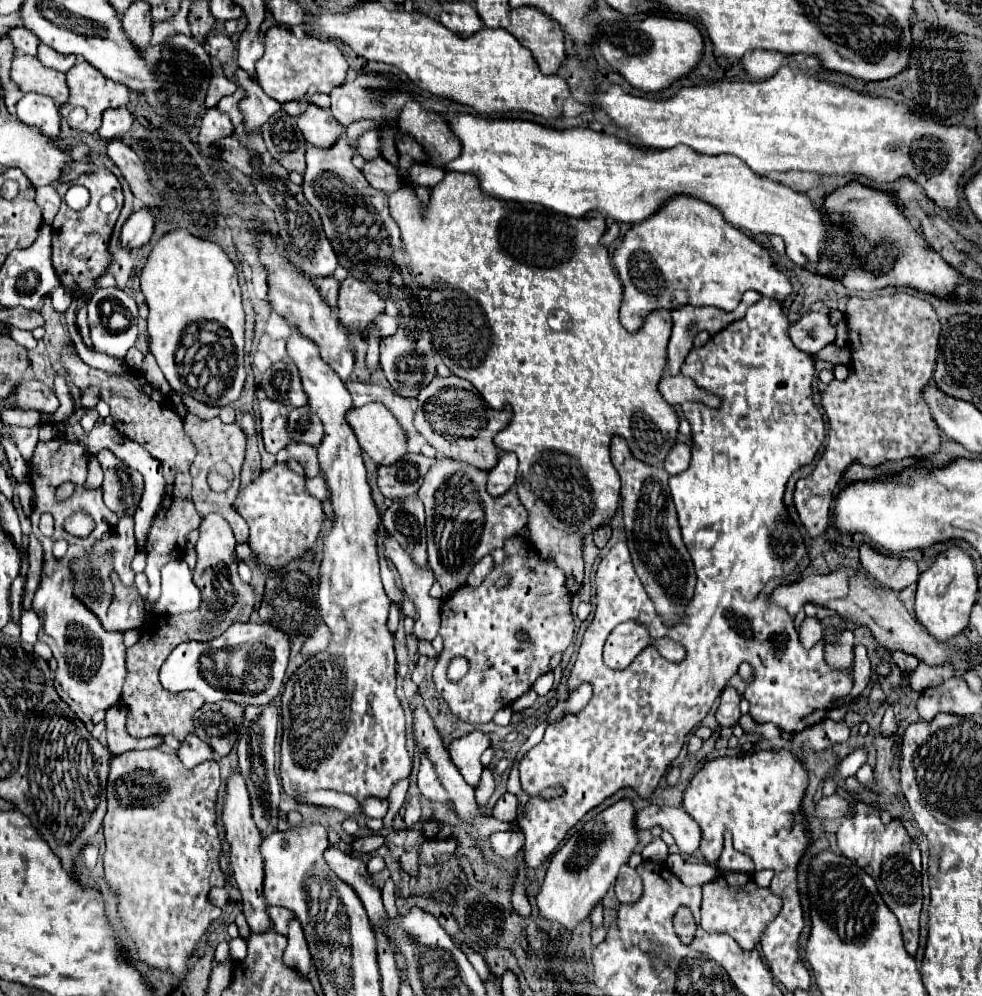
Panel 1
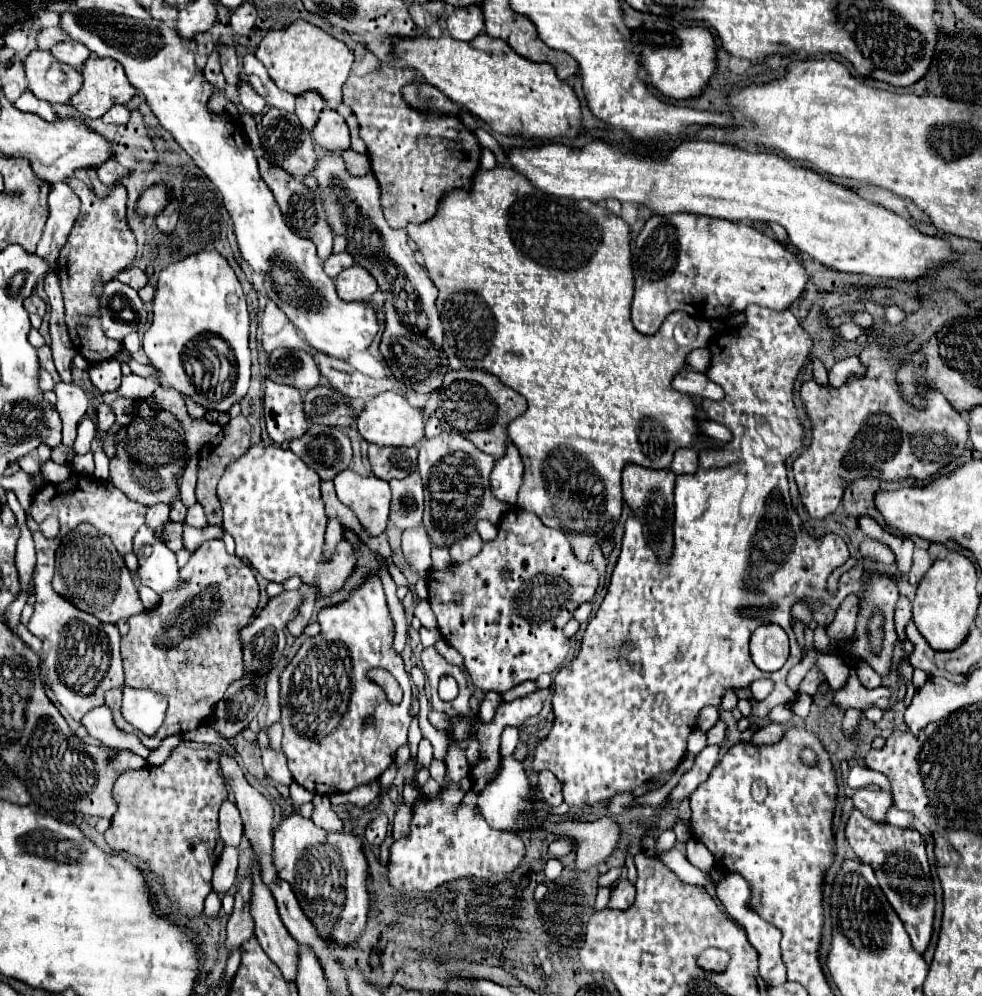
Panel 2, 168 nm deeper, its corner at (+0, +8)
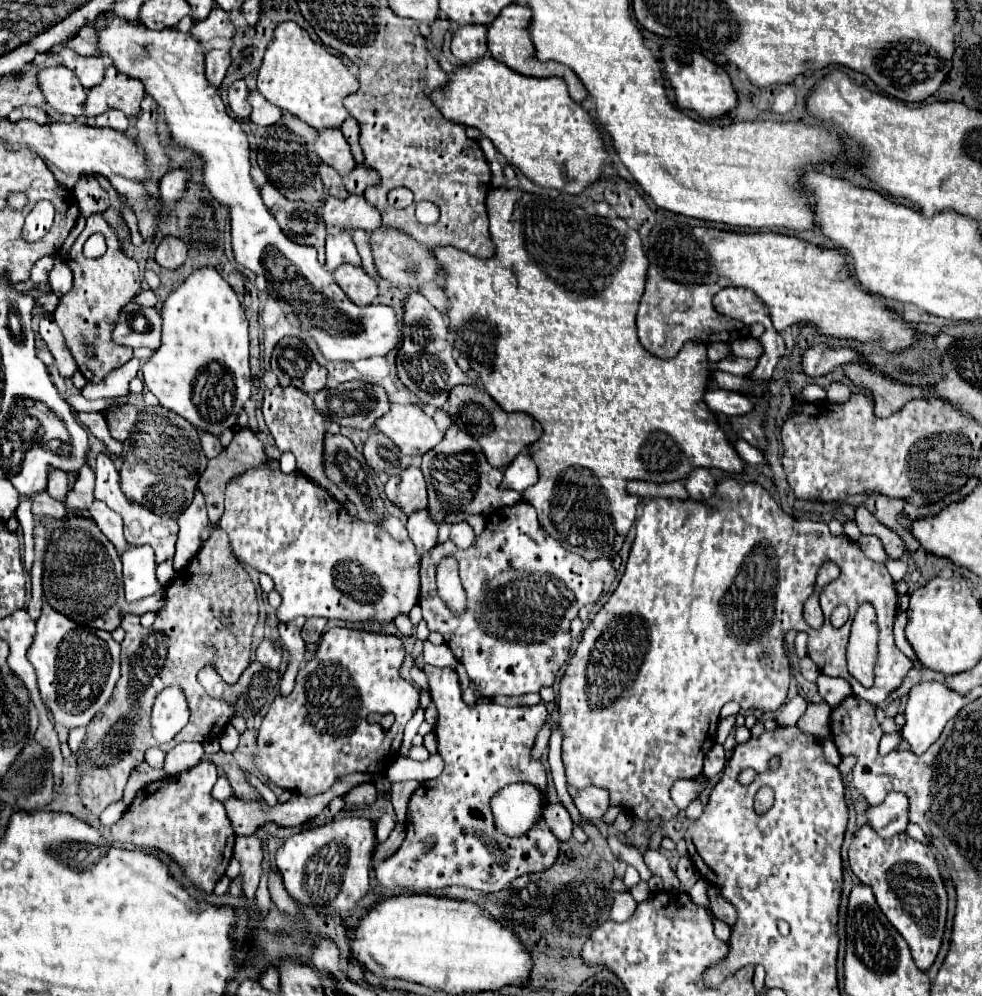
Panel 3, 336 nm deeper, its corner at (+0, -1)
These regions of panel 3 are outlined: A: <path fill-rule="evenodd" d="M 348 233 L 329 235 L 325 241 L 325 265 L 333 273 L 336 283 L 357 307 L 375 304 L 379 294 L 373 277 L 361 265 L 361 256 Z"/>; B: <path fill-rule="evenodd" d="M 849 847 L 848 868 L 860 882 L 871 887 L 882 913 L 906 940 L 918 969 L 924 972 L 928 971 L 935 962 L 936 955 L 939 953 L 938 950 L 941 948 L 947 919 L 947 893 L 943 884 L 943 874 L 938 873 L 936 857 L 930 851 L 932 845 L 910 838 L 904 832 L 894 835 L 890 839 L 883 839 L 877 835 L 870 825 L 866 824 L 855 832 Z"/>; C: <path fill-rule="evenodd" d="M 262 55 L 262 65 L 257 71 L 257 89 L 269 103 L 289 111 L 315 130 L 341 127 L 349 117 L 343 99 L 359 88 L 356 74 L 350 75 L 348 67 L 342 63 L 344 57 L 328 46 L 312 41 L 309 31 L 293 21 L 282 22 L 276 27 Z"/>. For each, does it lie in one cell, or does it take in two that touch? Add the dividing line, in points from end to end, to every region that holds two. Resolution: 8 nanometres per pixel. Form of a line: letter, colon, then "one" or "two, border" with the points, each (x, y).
A: two, border (359, 266), (344, 262), (332, 272)
B: one
C: one

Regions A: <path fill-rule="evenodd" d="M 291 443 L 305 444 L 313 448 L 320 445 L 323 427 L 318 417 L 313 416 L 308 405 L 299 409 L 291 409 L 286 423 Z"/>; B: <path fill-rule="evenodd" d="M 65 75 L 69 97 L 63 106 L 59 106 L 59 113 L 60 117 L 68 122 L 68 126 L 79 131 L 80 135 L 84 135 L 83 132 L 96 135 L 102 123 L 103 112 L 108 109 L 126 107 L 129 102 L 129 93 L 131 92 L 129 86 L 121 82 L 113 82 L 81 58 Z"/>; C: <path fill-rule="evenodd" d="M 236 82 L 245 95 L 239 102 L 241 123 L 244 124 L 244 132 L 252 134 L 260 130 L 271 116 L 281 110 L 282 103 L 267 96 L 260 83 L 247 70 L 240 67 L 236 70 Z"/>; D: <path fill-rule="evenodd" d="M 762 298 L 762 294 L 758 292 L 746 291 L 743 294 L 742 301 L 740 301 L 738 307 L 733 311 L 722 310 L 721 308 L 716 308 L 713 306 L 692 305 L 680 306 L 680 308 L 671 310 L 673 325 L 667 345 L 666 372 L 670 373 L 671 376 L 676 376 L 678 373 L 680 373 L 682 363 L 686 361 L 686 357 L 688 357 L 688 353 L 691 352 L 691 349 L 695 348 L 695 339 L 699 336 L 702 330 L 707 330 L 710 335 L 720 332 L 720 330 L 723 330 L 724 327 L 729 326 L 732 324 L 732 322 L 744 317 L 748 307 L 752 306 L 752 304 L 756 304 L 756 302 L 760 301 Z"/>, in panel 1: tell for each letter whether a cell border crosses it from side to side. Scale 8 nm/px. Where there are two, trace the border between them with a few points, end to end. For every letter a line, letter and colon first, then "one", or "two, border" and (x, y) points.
A: one
B: one
C: one
D: one

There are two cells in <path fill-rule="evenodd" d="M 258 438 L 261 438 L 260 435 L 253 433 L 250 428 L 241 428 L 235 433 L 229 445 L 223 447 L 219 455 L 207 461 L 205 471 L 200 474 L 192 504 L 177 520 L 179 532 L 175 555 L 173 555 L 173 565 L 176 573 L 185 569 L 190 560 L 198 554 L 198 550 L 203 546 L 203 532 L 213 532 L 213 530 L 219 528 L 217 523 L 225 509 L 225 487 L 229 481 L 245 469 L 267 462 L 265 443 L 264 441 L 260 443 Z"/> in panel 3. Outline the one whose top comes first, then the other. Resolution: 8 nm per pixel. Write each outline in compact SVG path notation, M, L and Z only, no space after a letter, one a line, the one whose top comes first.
M241 428L235 433L227 447L223 447L219 455L207 461L207 467L200 474L200 480L196 490L200 490L204 496L205 505L207 507L208 518L212 523L217 524L223 515L225 509L225 487L233 477L249 469L249 467L257 466L267 462L268 457L265 453L265 443L258 441L261 438L251 431L250 428Z
M195 491L192 504L178 518L178 538L173 555L173 565L176 573L185 569L190 560L198 554L203 546L203 532L213 532L219 526L208 518L207 507L202 492Z

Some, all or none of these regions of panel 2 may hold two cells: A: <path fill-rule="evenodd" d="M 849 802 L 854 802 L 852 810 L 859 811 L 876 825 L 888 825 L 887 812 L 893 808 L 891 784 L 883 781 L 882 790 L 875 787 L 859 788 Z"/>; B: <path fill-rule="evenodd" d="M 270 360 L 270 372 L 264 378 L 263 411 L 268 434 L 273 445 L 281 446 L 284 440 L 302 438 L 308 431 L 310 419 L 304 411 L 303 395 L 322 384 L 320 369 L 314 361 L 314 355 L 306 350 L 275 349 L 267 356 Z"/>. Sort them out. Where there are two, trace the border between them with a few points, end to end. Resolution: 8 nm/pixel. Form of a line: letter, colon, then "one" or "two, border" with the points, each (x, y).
A: one
B: two, border (266, 378), (271, 378), (277, 383), (293, 385), (304, 393)

